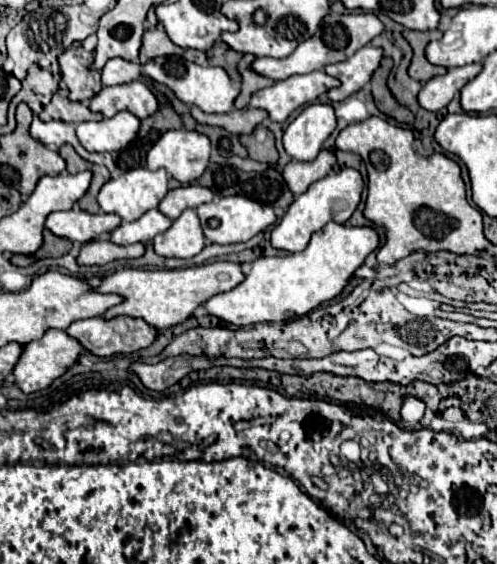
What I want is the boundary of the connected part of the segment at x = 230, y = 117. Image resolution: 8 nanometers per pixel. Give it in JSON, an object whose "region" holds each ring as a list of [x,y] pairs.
{"region":[[[191,106],[191,114],[199,124],[209,124],[209,126],[221,126],[231,134],[251,134],[255,126],[265,118],[263,110],[247,108],[247,110],[231,110],[225,114],[205,114],[201,108]]]}

